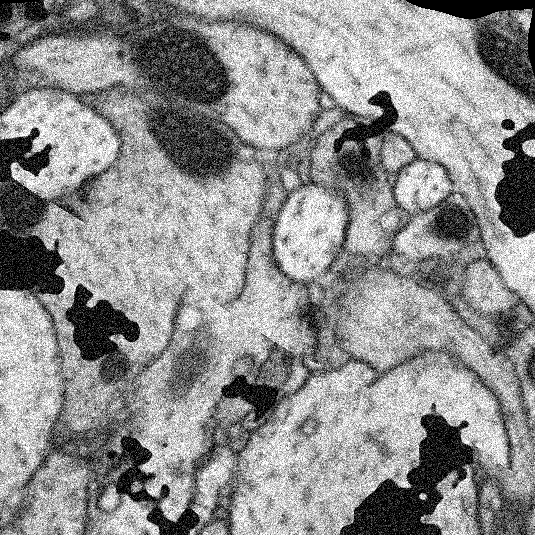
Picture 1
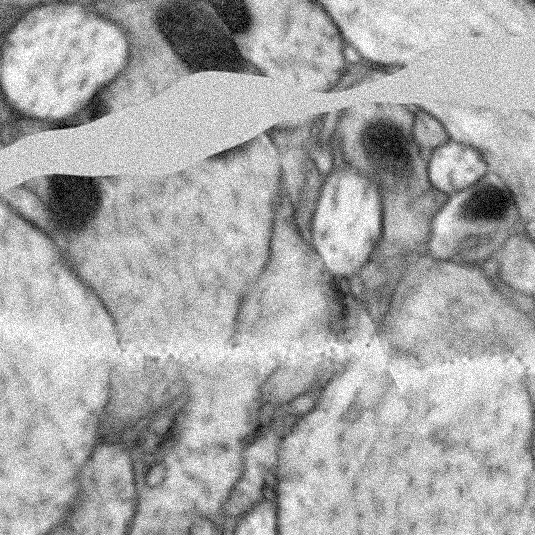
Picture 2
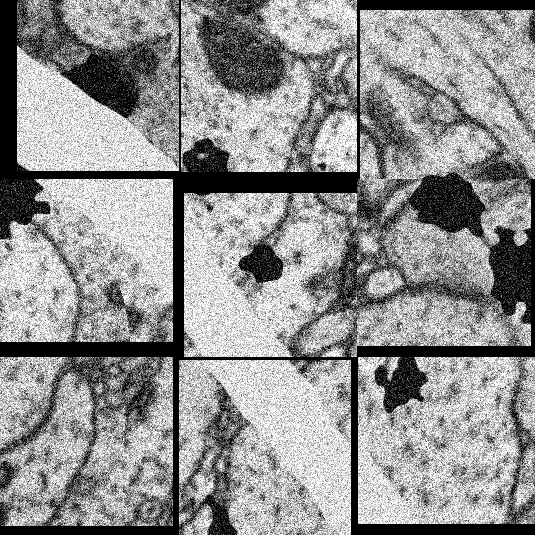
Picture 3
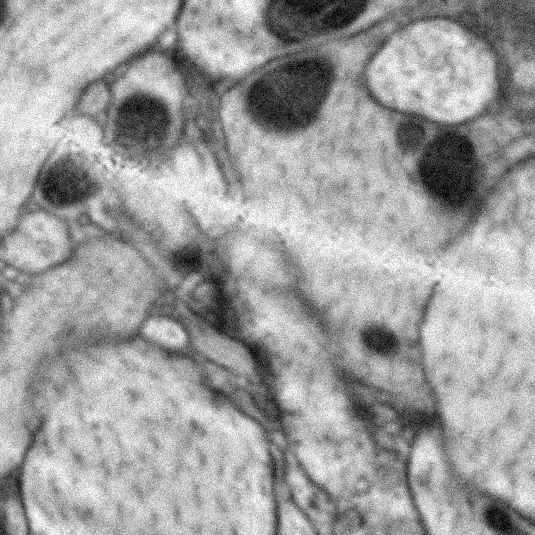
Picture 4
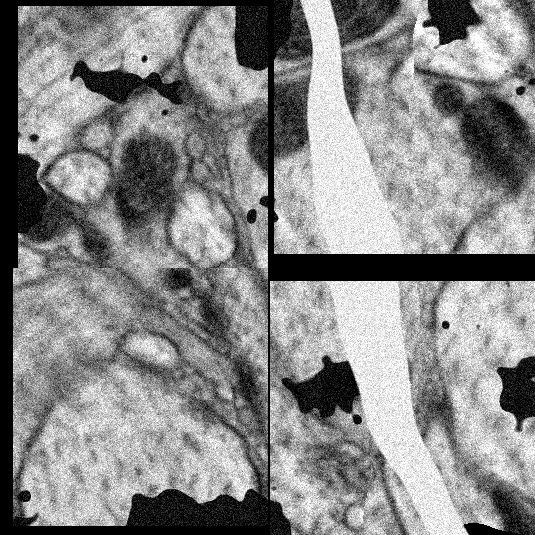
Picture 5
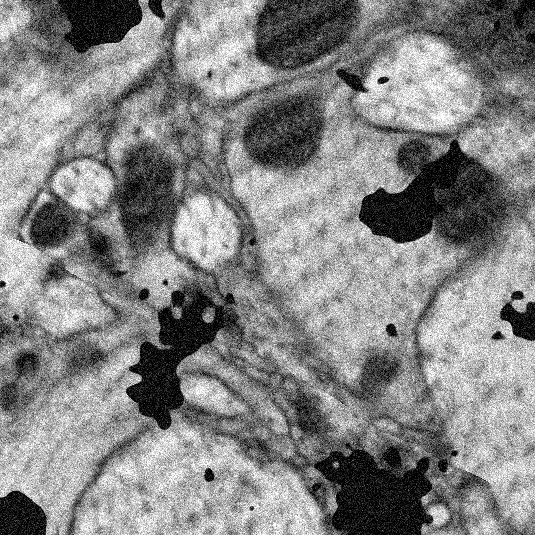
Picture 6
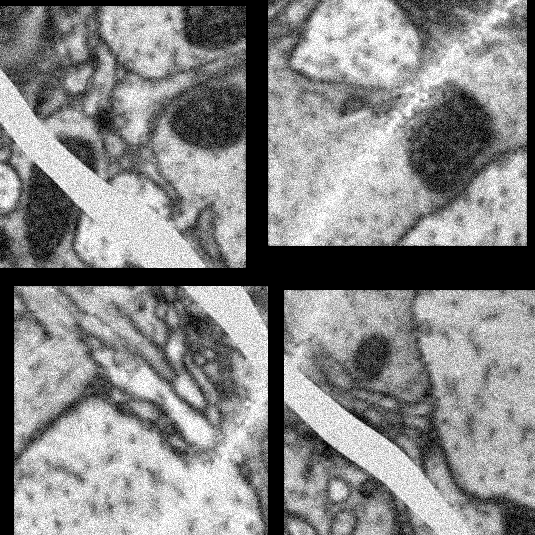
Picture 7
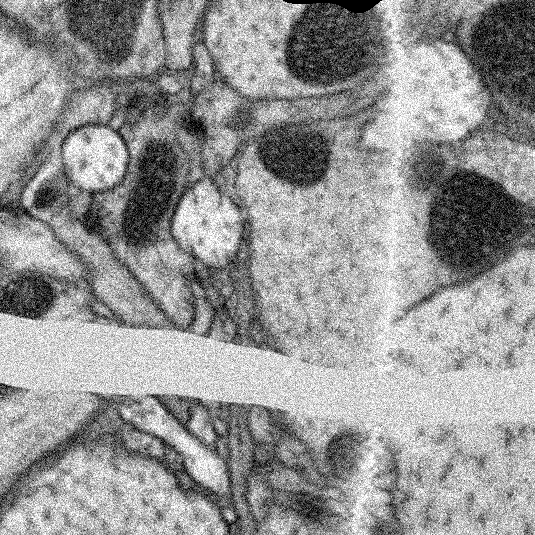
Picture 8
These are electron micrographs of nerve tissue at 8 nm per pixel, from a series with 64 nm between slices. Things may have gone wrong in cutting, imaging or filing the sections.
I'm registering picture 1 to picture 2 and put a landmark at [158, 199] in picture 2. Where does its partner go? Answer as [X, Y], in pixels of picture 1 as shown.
[137, 227]

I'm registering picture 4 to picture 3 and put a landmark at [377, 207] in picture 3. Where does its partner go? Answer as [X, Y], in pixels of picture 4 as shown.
[173, 252]

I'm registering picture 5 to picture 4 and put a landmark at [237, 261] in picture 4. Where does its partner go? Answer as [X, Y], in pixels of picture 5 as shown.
[222, 277]

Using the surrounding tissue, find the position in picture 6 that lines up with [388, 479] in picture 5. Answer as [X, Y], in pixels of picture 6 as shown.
[464, 520]

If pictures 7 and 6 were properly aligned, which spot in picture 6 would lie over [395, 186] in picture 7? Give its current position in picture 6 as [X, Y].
[420, 255]

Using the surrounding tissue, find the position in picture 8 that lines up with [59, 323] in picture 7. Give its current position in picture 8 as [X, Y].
[108, 284]

